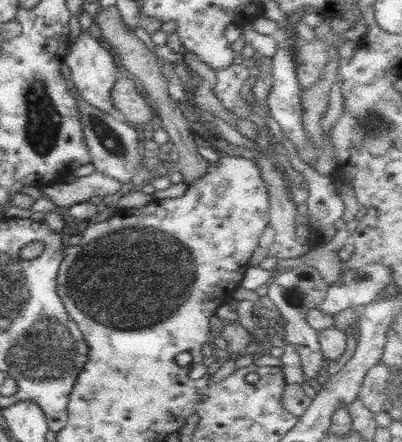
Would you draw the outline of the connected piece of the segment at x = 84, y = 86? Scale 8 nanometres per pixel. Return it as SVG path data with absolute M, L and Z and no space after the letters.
M82 31L76 38L76 42L70 43L63 62L70 69L71 79L74 81L76 90L88 104L112 115L120 122L126 122L124 115L117 112L113 100L111 100L111 88L114 86L116 79L121 77L118 65L114 63L114 58L110 52L100 45L98 39L92 37L88 31Z

